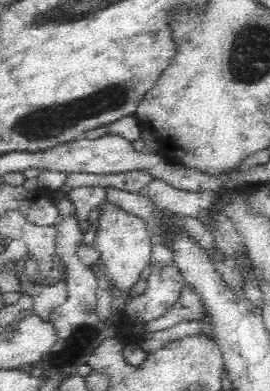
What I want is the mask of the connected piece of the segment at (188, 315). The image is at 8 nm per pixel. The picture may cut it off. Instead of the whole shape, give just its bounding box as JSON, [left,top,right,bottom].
[148,287,214,343]

